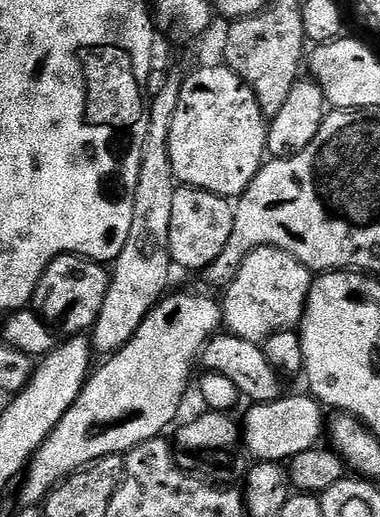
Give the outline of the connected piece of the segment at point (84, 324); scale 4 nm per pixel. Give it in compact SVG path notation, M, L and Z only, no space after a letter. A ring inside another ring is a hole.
M60 255L49 265L46 273L42 273L31 306L53 332L64 337L82 335L91 332L92 326L98 321L109 282L107 266L79 255Z

